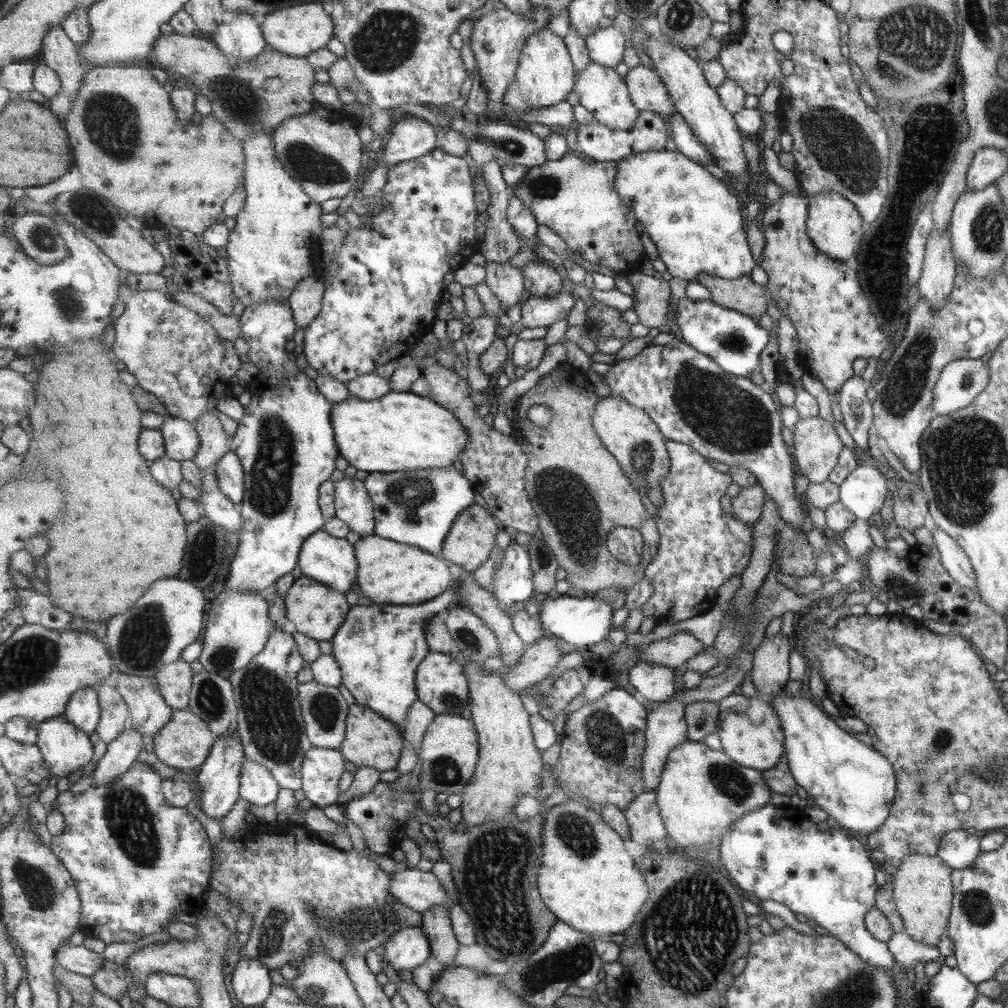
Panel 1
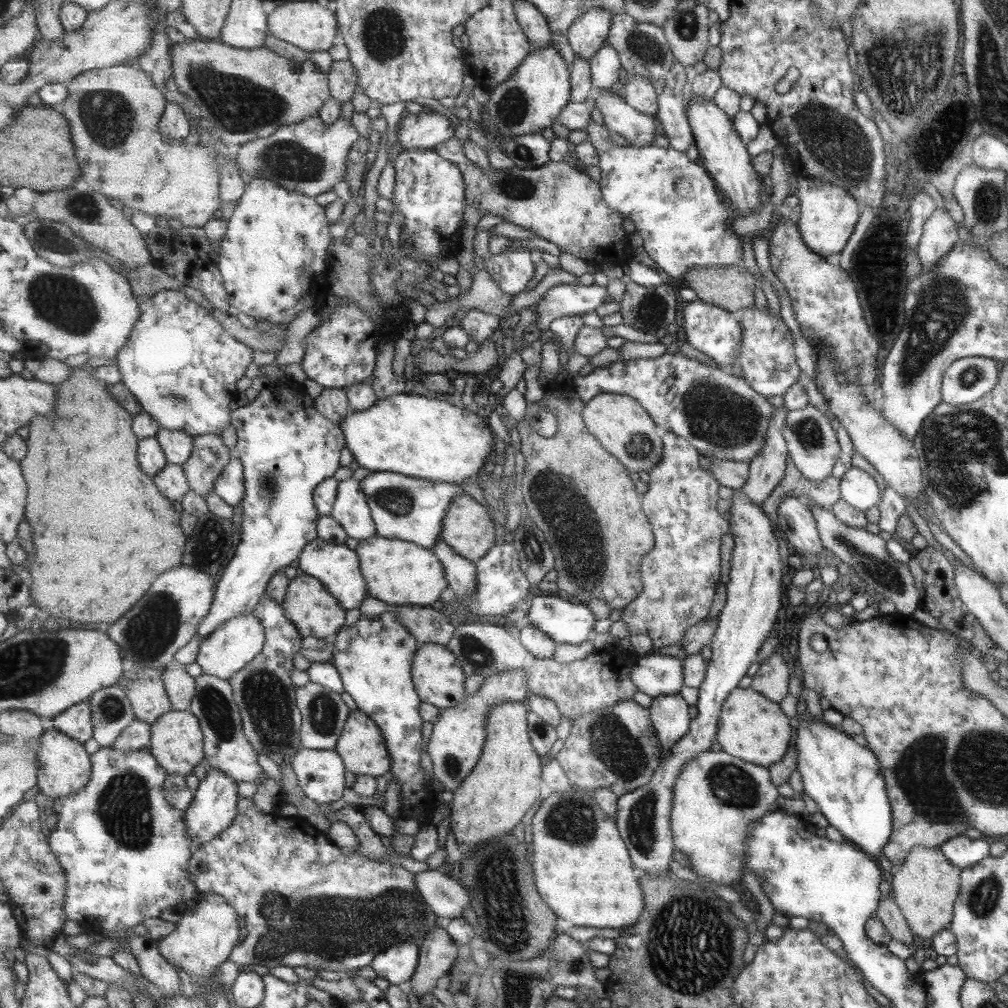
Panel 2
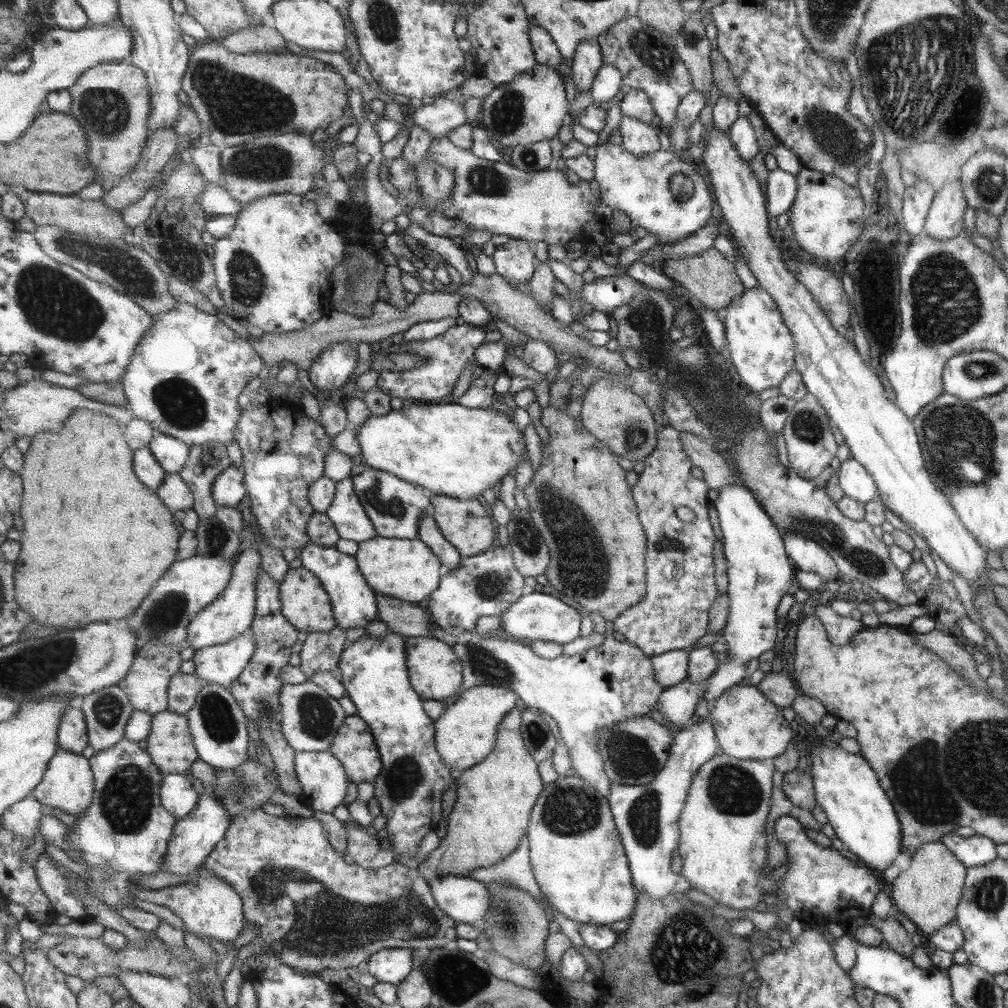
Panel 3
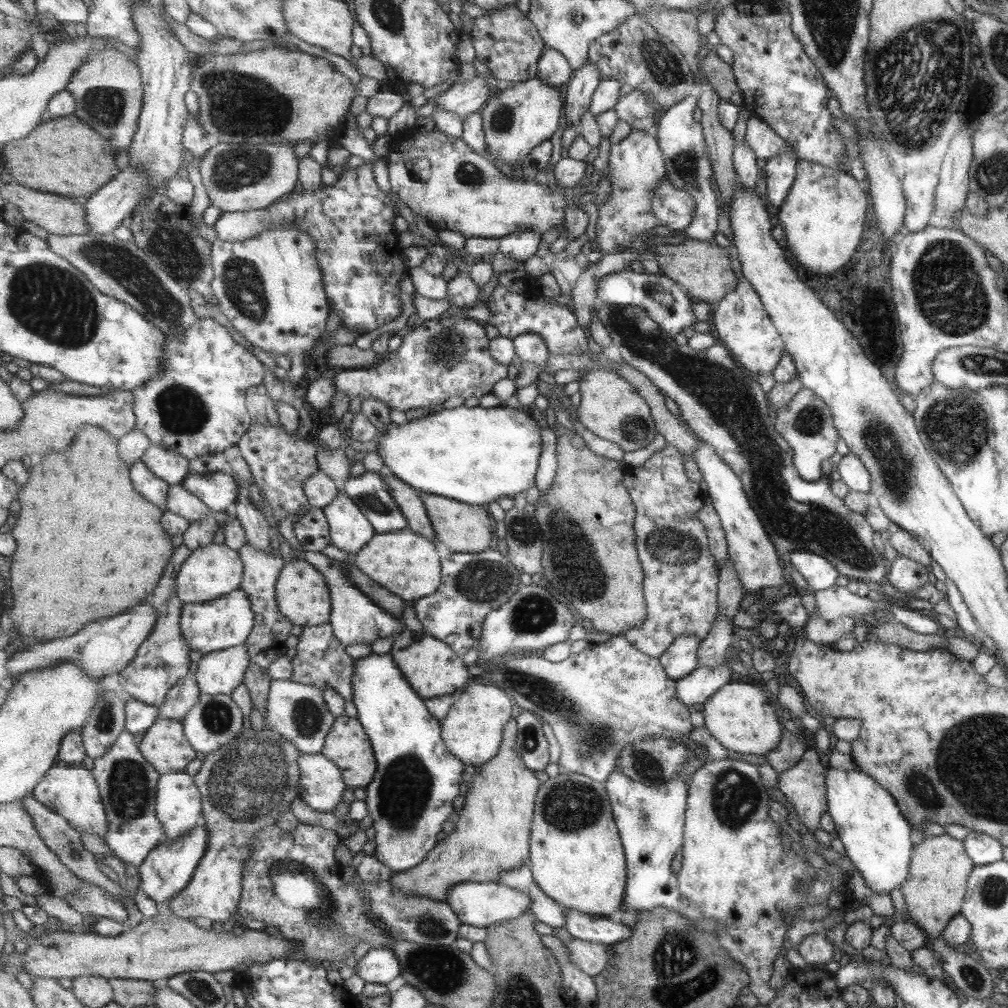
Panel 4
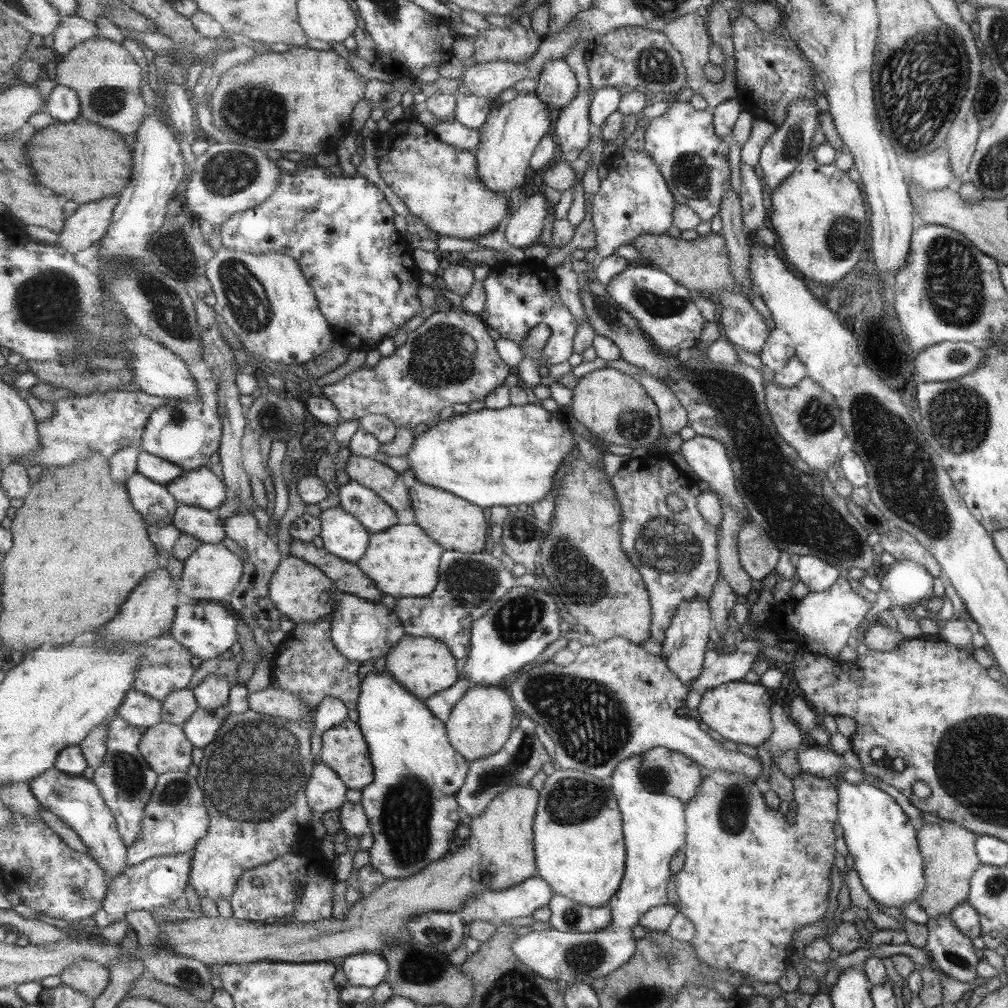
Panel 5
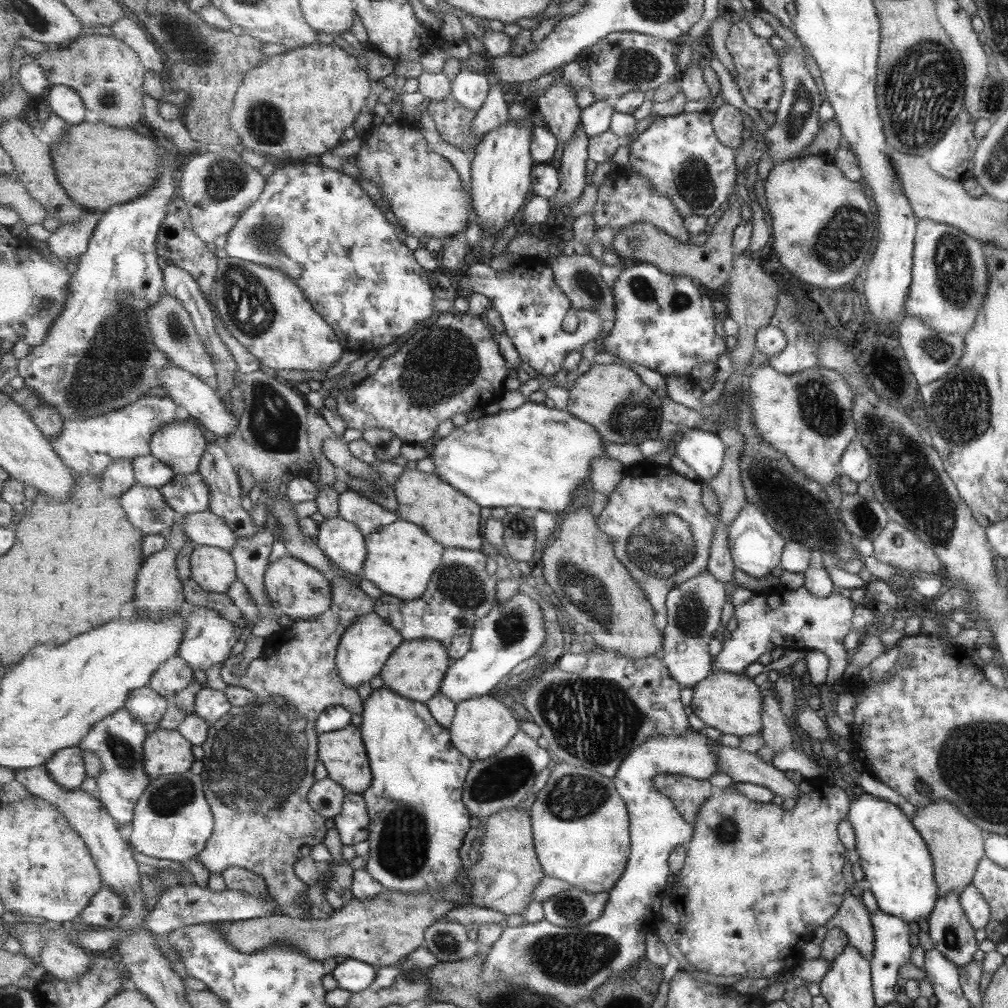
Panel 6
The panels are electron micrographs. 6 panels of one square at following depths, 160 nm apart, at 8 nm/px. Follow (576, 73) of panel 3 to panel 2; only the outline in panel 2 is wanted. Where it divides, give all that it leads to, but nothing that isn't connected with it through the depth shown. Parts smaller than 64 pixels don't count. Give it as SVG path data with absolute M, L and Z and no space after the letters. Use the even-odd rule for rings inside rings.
M594 6L585 16L573 23L567 39L575 56L590 61L606 45L612 18L606 8Z

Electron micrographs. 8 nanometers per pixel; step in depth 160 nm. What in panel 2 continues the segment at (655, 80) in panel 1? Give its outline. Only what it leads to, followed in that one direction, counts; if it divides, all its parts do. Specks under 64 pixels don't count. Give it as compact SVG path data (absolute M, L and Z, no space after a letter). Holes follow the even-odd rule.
M631 76L625 85L624 99L638 112L656 117L658 114L658 92L644 76Z

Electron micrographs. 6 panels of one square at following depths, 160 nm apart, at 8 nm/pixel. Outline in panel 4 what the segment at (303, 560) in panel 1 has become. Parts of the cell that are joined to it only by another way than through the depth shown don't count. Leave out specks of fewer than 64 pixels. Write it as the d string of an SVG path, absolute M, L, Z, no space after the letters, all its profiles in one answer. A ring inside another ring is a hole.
M305 551L302 557L318 568L328 580L332 597L329 628L334 631L334 635L341 641L341 644L370 646L379 638L391 638L391 636L396 638L404 631L405 625L399 617L393 616L388 610L381 608L371 597L361 592L361 589L352 585L344 570L344 561L328 558L325 554L315 551Z

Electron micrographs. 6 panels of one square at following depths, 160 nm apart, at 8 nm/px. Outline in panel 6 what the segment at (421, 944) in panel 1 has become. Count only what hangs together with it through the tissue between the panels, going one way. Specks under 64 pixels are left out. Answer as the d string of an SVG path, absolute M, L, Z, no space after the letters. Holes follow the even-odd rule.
M346 959L336 966L332 976L338 987L349 992L361 992L373 988L376 979L376 967L363 960Z

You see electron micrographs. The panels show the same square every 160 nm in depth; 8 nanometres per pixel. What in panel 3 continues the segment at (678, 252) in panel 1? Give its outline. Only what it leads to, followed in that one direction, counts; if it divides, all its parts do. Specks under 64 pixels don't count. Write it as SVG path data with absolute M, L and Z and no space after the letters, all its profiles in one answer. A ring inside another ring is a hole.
M607 141L597 147L596 157L596 180L600 186L602 202L611 209L619 209L630 217L631 226L641 226L648 234L658 236L658 246L664 247L668 244L683 240L689 234L702 229L709 224L708 220L713 218L713 198L707 182L697 173L692 161L683 161L673 150L659 151L655 156L642 156L639 158L629 152L622 145L610 144ZM685 177L690 178L694 184L694 192L686 197L682 191Z

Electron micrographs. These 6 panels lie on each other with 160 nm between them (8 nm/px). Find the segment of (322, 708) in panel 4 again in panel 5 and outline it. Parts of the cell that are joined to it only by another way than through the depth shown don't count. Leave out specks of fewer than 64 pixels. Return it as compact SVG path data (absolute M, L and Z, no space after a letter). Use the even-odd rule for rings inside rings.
M271 686L247 695L249 708L267 713L268 716L285 717L292 721L309 719L314 731L315 712L308 710L308 704L292 692Z

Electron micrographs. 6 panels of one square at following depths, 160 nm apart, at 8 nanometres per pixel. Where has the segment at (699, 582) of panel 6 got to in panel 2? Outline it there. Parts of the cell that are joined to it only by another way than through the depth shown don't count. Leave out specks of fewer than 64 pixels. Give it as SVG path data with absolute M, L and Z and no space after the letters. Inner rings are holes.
M651 653L641 657L631 678L641 692L653 698L674 695L685 684L684 661L679 656Z

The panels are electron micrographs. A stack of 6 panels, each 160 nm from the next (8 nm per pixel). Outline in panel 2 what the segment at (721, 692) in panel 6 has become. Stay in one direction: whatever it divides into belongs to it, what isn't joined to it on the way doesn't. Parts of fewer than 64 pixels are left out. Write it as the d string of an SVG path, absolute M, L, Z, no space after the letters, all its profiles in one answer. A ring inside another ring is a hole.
M735 687L723 701L716 726L716 740L720 750L751 764L762 764L766 768L781 760L791 738L789 719L779 706L751 687Z

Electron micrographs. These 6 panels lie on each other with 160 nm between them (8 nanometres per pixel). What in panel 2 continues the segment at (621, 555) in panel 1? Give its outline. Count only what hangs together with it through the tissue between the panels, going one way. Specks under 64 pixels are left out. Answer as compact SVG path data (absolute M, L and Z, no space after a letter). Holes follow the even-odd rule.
M661 431L661 440L663 460L647 472L647 488L641 495L641 509L652 524L656 547L644 557L642 564L644 592L621 612L630 634L646 634L652 639L654 648L681 645L688 630L712 613L713 592L719 580L719 538L723 534L729 535L728 521L721 520L715 512L719 483L710 469L699 466L703 457L700 450L685 437L671 431Z

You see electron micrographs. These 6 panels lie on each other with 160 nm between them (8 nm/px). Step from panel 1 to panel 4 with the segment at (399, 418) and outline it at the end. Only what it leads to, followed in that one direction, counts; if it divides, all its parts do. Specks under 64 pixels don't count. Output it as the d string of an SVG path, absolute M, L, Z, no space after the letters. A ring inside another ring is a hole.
M511 404L483 408L480 405L461 405L453 409L442 409L433 416L423 416L421 420L407 421L404 425L393 423L387 432L380 434L377 453L384 462L384 470L401 477L417 491L446 496L465 504L491 504L505 496L513 497L519 492L536 486L536 476L540 467L540 456L544 448L544 436L540 431L542 417L531 408Z

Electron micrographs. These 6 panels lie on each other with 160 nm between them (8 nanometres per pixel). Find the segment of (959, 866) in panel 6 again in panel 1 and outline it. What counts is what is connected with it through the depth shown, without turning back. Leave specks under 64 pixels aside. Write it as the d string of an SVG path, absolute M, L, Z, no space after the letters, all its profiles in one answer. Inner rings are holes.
M907 856L892 877L892 899L901 917L904 932L914 942L936 946L947 935L953 892L952 869L937 856Z

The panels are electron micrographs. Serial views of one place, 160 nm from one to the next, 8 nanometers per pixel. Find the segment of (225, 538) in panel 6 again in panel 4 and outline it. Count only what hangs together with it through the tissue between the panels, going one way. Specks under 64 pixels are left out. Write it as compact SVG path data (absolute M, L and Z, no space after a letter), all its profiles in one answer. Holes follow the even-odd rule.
M182 484L170 485L168 496L168 510L184 516L189 522L197 522L210 516L213 511L203 500L187 492Z

